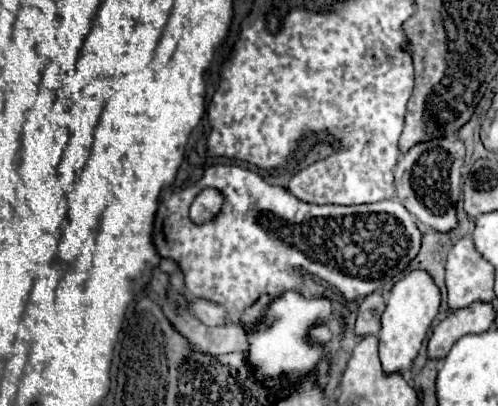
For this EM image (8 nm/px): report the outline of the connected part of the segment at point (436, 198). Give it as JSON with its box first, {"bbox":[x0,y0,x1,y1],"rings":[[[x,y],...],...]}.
{"bbox":[395,138,465,232],"rings":[[[433,138],[427,142],[419,142],[415,144],[409,152],[401,154],[397,160],[397,168],[395,168],[395,188],[397,188],[397,196],[399,202],[411,212],[415,214],[423,224],[427,224],[433,230],[439,232],[449,232],[457,226],[457,218],[455,218],[455,204],[459,200],[459,192],[461,192],[461,166],[463,166],[463,158],[465,158],[465,144],[457,138]]]}

